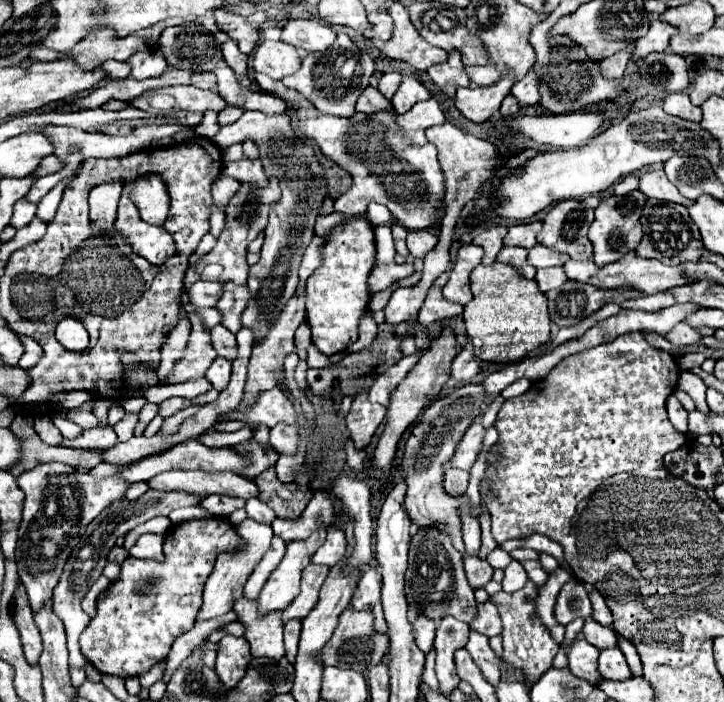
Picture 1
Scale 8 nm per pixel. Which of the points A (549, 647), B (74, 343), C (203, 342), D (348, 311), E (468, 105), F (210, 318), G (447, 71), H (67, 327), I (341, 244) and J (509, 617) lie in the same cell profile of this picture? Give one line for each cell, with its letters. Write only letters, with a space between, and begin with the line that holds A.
A J
B H
C
D I
E
F
G

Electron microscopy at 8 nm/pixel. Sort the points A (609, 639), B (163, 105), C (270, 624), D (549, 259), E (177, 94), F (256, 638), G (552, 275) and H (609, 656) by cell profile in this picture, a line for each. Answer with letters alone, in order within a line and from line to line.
A
B E
C F
D
G
H

